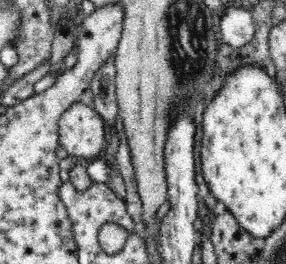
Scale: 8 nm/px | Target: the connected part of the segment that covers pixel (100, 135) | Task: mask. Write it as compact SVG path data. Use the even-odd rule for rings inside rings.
M79 101L61 115L58 133L60 147L68 156L88 160L101 153L109 127L93 107Z

